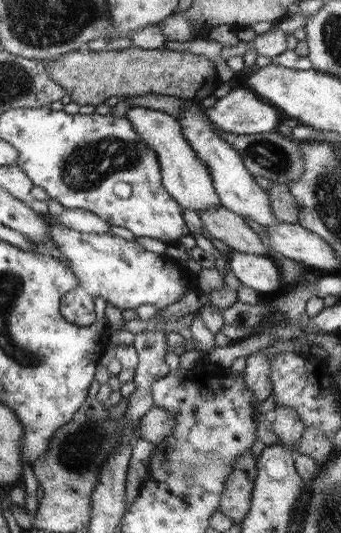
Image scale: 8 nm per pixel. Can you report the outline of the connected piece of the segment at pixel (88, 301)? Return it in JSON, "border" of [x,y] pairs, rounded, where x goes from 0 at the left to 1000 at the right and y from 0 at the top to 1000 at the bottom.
{"border":[[[188,422],[147,424],[147,443],[164,456],[164,463],[199,486],[199,501],[238,531],[223,542],[194,548],[173,572],[176,587],[188,593],[188,598],[220,606],[226,612],[270,606],[279,595],[276,565],[287,557],[302,557],[305,563],[328,568],[334,576],[346,576],[352,582],[396,582],[411,572],[455,572],[460,583],[472,585],[560,542],[557,535],[554,538],[543,537],[545,529],[534,523],[537,503],[516,501],[484,477],[460,477],[422,467],[396,448],[370,450],[328,435],[284,441],[235,437],[235,433]]]}

